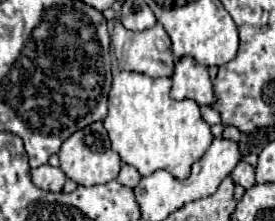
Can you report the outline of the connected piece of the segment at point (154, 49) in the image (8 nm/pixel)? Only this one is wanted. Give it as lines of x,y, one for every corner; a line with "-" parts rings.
159,23
141,33
129,31
123,25
115,25
113,47
117,55
117,67
121,71
135,71
147,77
173,75
175,59
171,53
171,41

